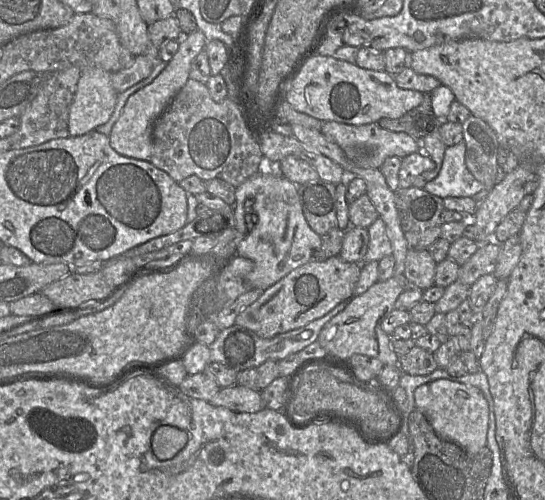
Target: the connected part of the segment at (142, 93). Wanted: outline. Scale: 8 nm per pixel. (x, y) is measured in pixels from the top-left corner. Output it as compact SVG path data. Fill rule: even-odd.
M196 30L189 35L184 35L179 42L178 51L166 63L164 70L152 83L133 93L124 105L120 117L113 125L109 135L110 145L117 153L150 162L153 124L190 79L191 64L196 56L205 49L207 40L203 32Z

